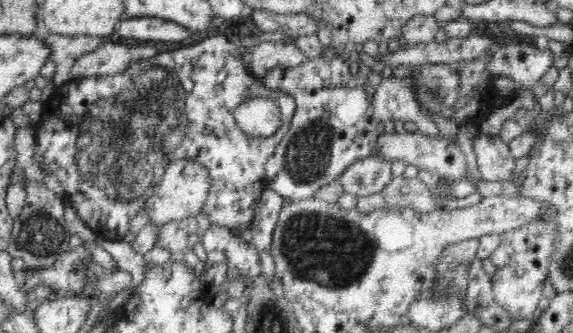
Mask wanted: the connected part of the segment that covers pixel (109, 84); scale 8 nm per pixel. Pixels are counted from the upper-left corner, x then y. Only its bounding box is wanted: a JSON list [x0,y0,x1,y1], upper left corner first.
[35,32,295,240]

